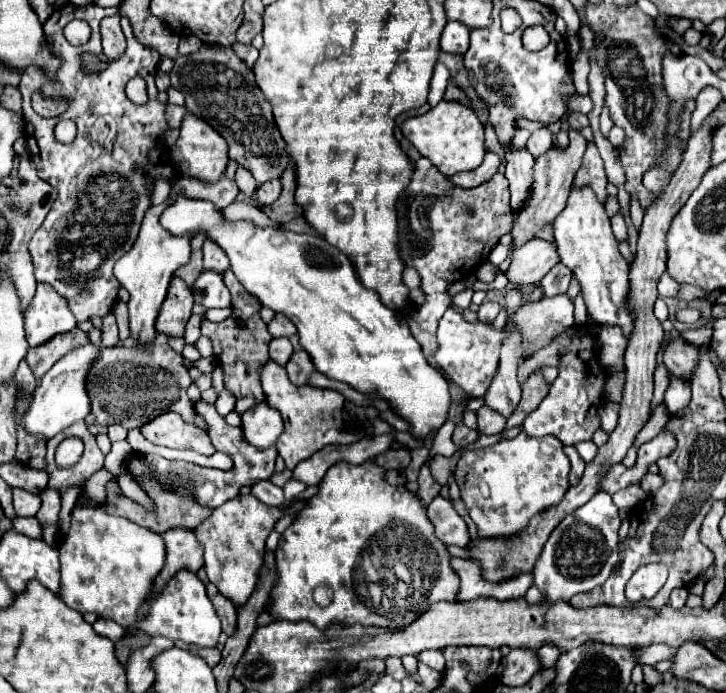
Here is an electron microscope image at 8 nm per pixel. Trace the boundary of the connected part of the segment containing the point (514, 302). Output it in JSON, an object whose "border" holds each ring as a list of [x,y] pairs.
{"border":[[[511,289],[507,295],[505,295],[505,309],[507,309],[507,315],[509,319],[513,317],[513,313],[521,307],[521,291],[519,289]]]}

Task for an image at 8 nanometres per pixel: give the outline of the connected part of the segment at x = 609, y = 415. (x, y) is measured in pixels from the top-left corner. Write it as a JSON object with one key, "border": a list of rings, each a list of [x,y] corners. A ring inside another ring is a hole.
{"border":[[[603,403],[601,407],[601,429],[605,433],[611,433],[617,425],[617,413],[619,413],[619,405],[617,403]]]}

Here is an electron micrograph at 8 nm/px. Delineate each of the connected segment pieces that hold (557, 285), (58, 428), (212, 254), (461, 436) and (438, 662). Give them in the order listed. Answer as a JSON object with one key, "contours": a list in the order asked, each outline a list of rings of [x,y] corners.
{"contours":[[[[557,263],[557,265],[545,275],[545,279],[541,279],[543,295],[545,295],[545,297],[555,297],[555,295],[567,293],[569,281],[571,281],[571,271],[569,271],[565,265]]],[[[107,313],[103,319],[103,327],[101,327],[101,345],[81,345],[75,347],[73,351],[69,351],[65,357],[61,357],[53,369],[49,369],[49,373],[41,379],[39,387],[35,389],[35,393],[31,395],[29,401],[29,409],[23,417],[23,425],[29,433],[41,433],[47,439],[51,439],[53,435],[61,433],[63,429],[67,429],[69,425],[73,425],[75,421],[85,419],[91,413],[91,401],[87,395],[87,375],[93,367],[93,363],[97,361],[97,353],[103,347],[115,347],[119,343],[119,331],[117,331],[117,323],[115,323],[115,315]]],[[[211,239],[203,243],[203,267],[215,273],[223,273],[225,269],[229,269],[229,259],[225,251]]],[[[457,423],[455,433],[453,433],[453,441],[455,441],[455,445],[459,445],[459,447],[467,447],[467,445],[473,445],[477,439],[479,439],[479,433],[477,433],[477,431],[469,429],[469,427],[463,425],[463,423]]],[[[425,651],[425,653],[419,655],[419,659],[425,665],[429,665],[431,669],[435,669],[435,671],[443,671],[445,669],[445,657],[439,651]]]]}

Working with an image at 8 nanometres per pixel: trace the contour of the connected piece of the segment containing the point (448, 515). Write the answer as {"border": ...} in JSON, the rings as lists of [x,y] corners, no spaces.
{"border":[[[437,495],[427,509],[427,517],[435,527],[435,537],[445,545],[465,547],[469,543],[467,525],[447,499]]]}

